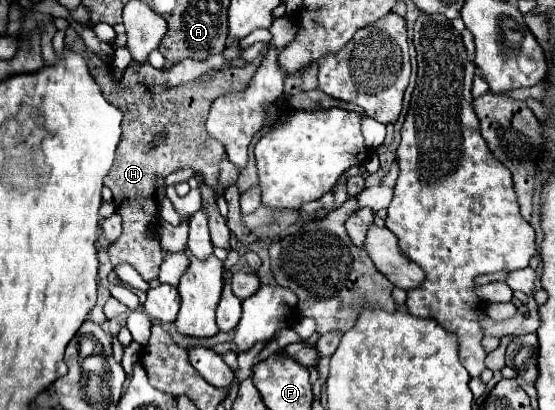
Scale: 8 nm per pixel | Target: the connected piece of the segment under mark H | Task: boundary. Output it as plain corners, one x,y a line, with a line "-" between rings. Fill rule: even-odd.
73,25
67,27
65,31
65,47
69,51
79,53
81,57
87,57
87,67
91,75
95,77
95,83
99,83
101,93
109,103
113,103
117,109
123,113
123,123
121,123
121,141
115,151
115,163
105,175
105,185
113,191
113,203
117,207
117,213
123,217
123,233
119,239
115,239
109,247
109,257
113,267
121,263
129,263
135,267
135,271
145,279
157,279
159,265
161,265
161,247
159,243
151,237
151,227
157,221
157,203
155,203
155,175
167,177
169,173
181,169
181,167
191,167
195,171
201,171
205,177
205,183
215,189
217,175
219,175
219,159
223,155
223,145
217,143
205,129
205,121
211,109
211,103
227,95
231,91
241,91
245,85
249,85
251,77
257,71
259,61
267,55
267,45
259,53
259,57
249,63
247,67
225,67
221,69
211,81
199,83
191,81
189,85
179,85
179,87
147,87
147,85
133,85
133,87
121,87
119,81
113,81
109,75
109,65
97,57
93,51
89,51
75,31
-
165,131
167,139
151,149
151,141
157,133

